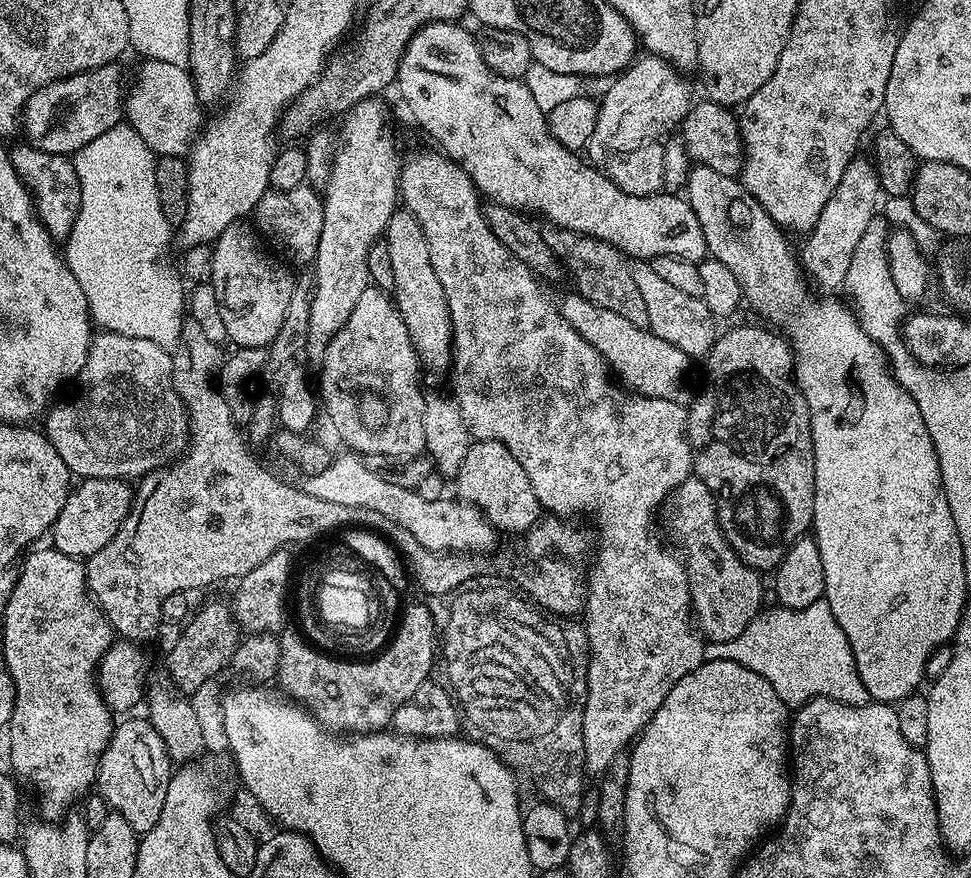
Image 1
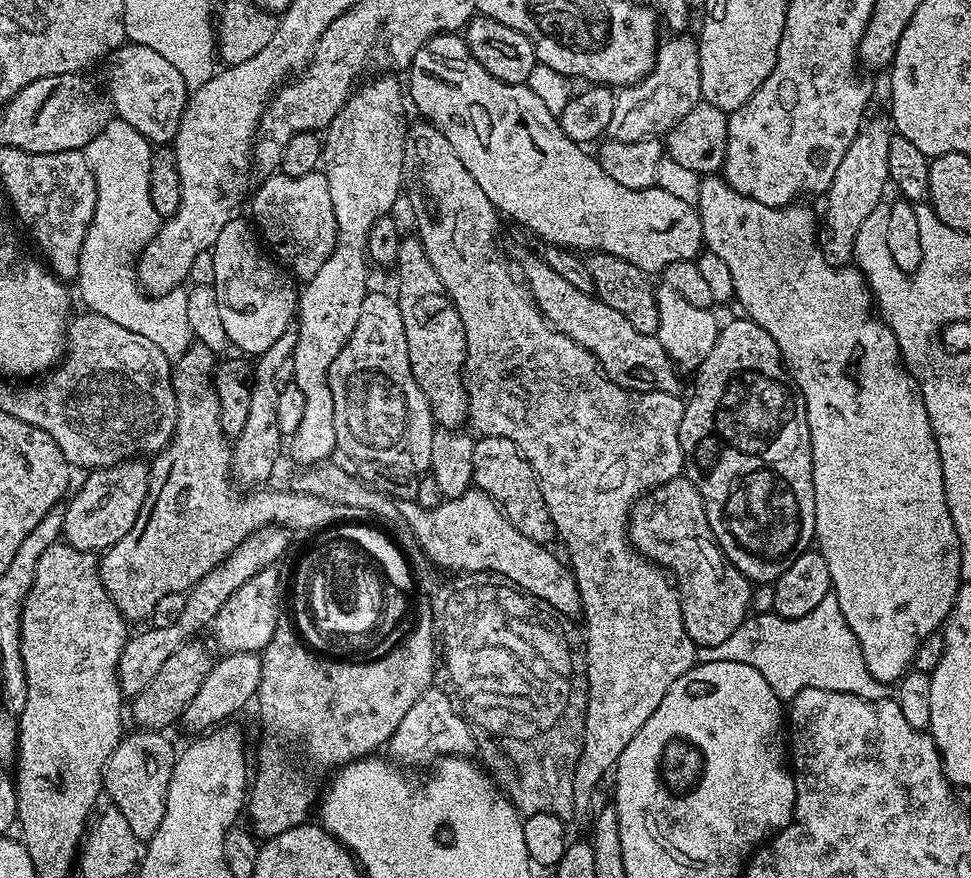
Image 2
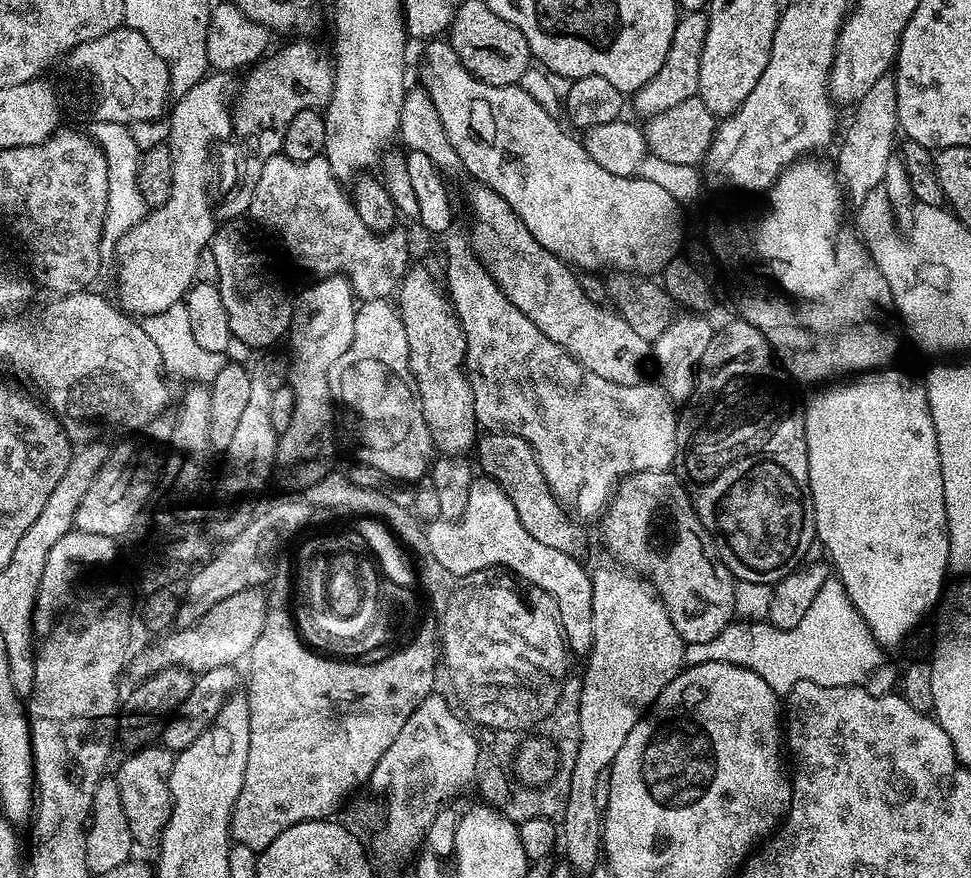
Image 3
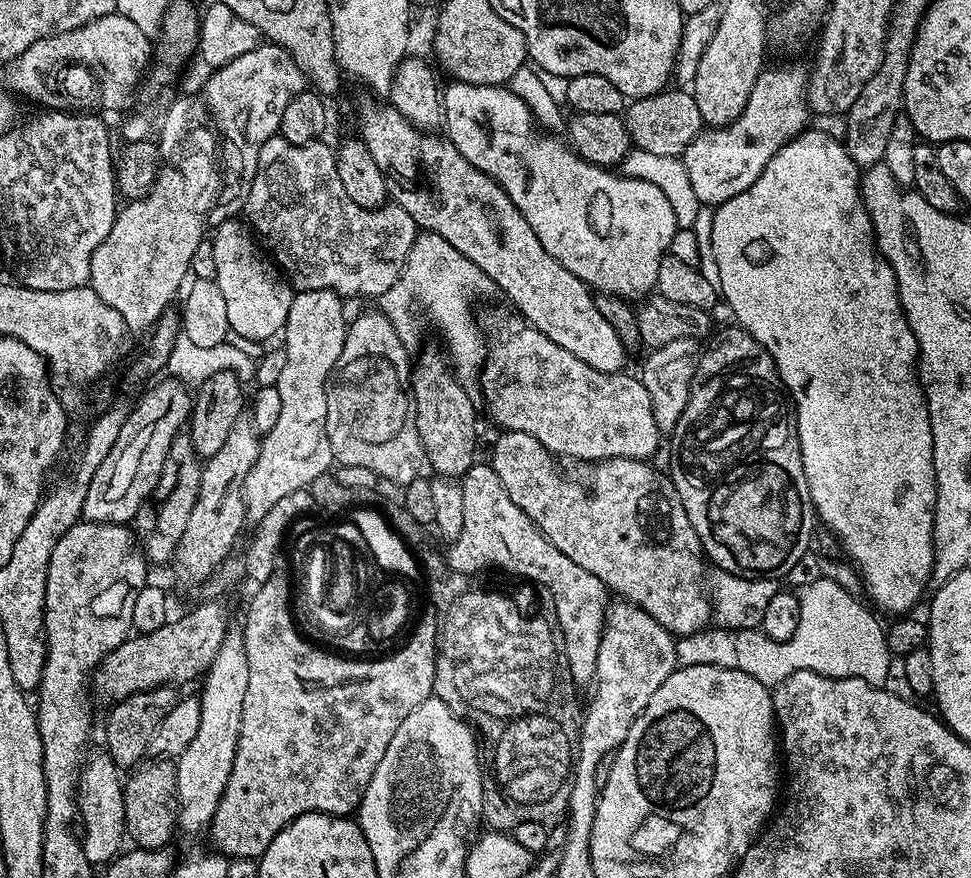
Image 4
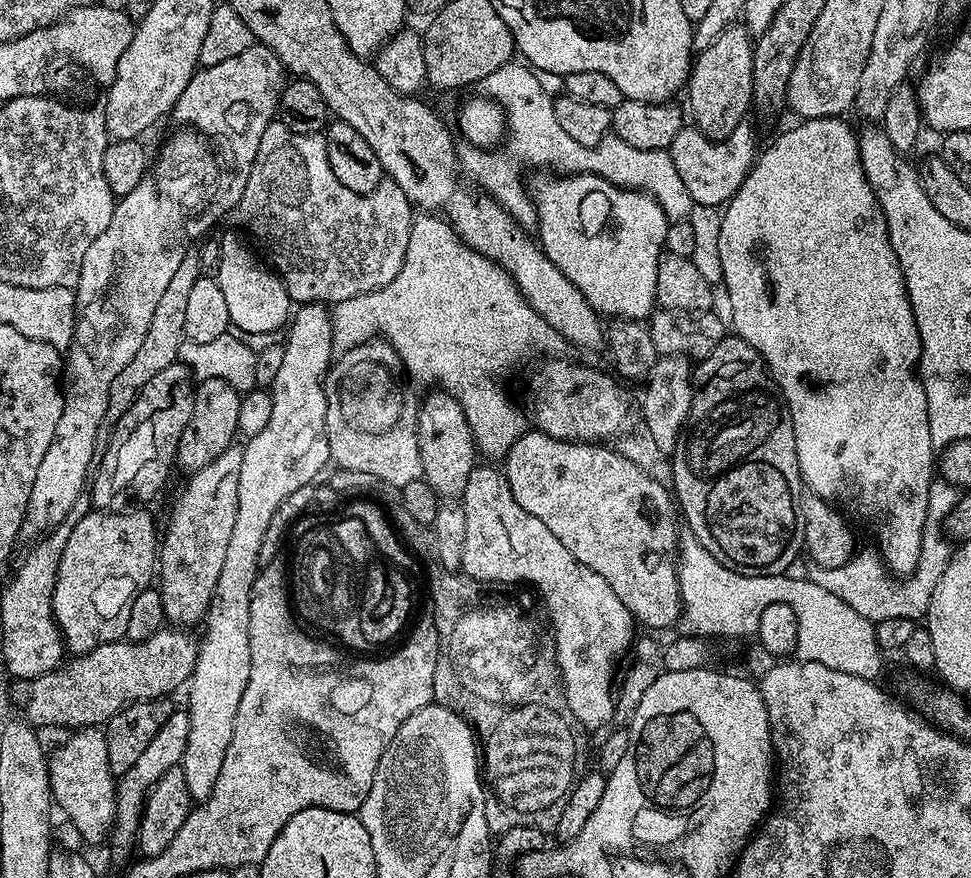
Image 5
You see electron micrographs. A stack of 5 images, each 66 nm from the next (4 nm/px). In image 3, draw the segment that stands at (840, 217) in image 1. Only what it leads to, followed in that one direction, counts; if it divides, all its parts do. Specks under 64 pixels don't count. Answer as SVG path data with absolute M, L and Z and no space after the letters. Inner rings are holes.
M891 75L878 78L878 82L874 82L874 86L866 90L866 94L862 94L853 112L856 113L853 114L852 121L844 132L844 141L836 152L834 167L840 177L845 197L853 205L859 206L866 198L866 194L870 194L870 190L883 185L886 162L890 162L898 144L896 136L898 137L900 123L895 79Z

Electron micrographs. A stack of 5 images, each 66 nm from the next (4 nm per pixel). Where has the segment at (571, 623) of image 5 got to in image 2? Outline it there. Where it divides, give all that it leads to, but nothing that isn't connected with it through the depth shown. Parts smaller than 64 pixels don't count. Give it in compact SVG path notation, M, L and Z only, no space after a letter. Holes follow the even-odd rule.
M473 486L457 500L445 500L433 508L418 506L415 500L401 500L398 505L406 526L437 569L449 568L452 574L499 574L537 601L545 600L562 615L581 615L580 591L571 567L554 553L547 552L547 547L526 538L526 534L518 534L503 510L479 488Z

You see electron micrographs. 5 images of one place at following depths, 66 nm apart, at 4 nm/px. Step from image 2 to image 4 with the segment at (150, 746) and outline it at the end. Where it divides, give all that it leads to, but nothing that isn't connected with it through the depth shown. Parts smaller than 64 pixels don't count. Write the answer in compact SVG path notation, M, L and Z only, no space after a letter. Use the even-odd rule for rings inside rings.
M152 758L141 763L123 781L124 822L131 843L137 848L168 848L172 835L178 832L178 801L176 799L176 760Z

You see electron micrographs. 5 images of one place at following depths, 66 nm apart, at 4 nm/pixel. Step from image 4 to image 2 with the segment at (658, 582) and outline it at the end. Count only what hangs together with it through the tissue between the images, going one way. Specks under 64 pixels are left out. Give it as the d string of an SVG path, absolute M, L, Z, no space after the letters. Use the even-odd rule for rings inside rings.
M480 436L472 445L474 450L474 474L472 483L480 491L485 492L504 512L505 518L518 530L518 534L526 534L540 545L547 545L548 539L556 536L556 528L552 525L552 515L548 512L546 502L542 498L540 479L534 474L530 462L510 442L510 438L497 436ZM681 474L639 496L628 513L633 548L664 569L680 593L682 622L697 646L719 646L750 614L753 585L724 557L706 518L702 494Z

